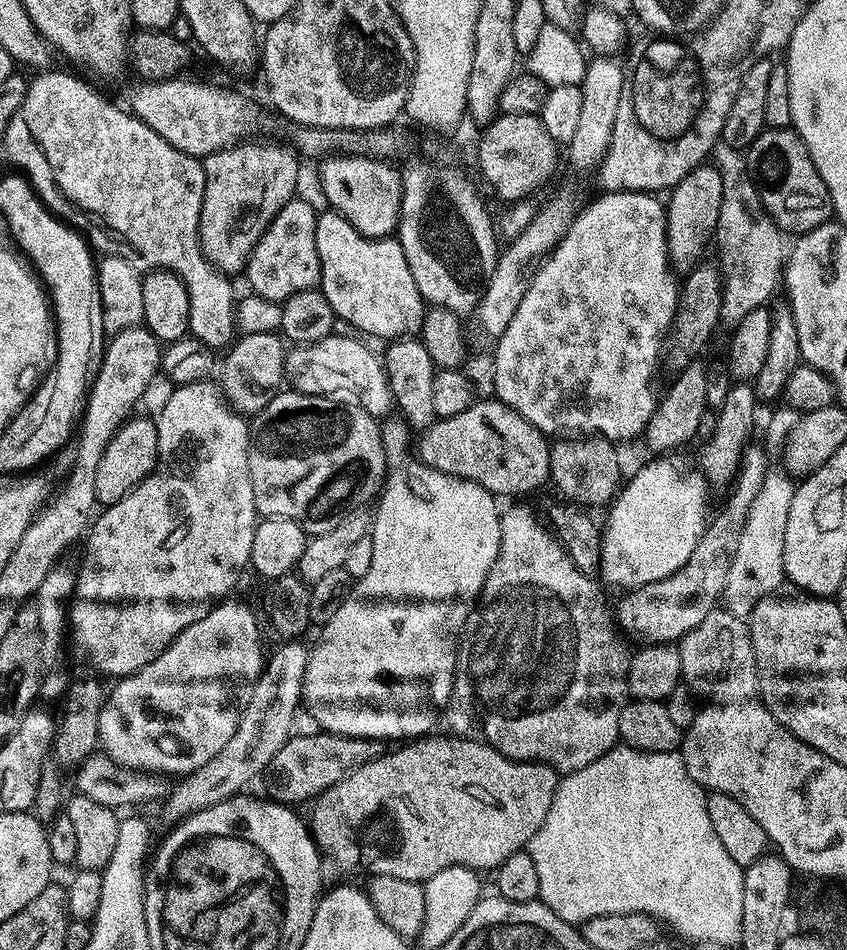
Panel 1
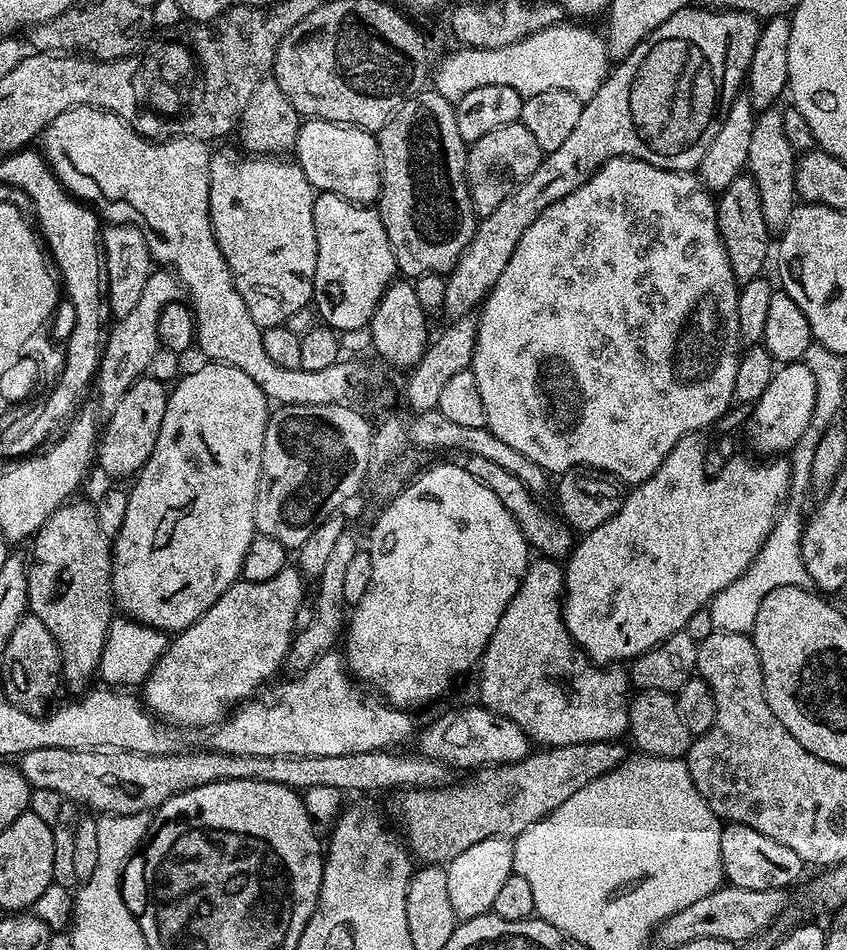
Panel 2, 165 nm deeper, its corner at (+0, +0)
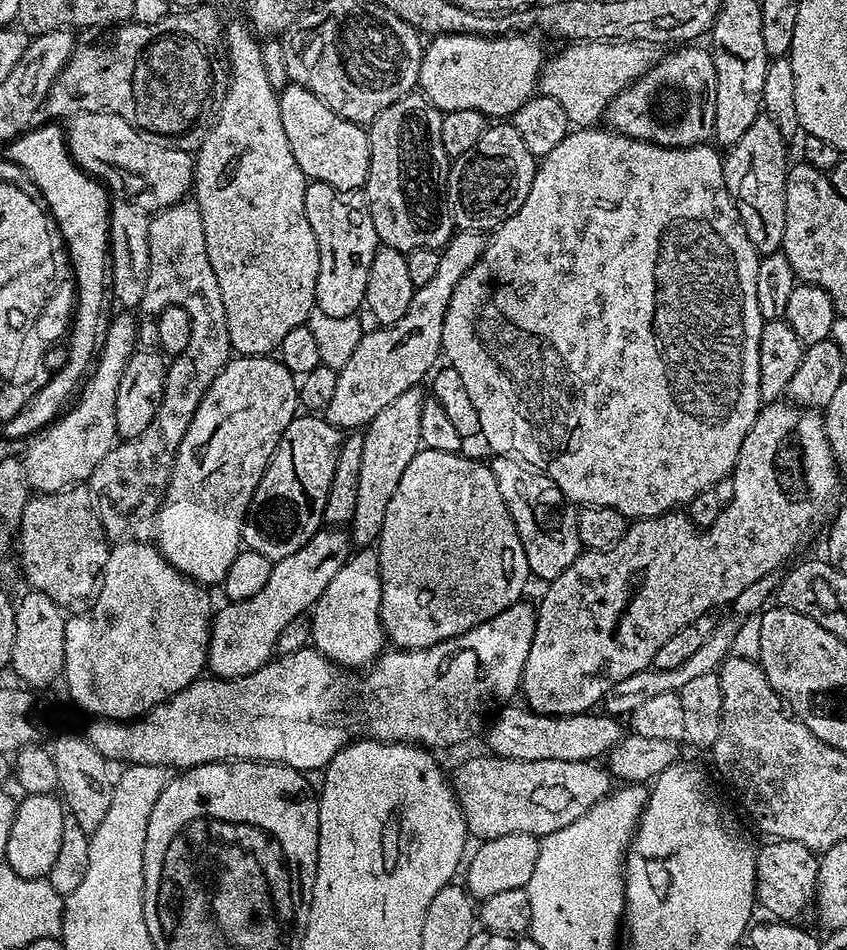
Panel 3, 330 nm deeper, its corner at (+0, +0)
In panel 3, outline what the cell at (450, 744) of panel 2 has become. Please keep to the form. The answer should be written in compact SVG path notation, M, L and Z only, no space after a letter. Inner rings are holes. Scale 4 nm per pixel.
M527 706L512 707L501 708L487 725L487 751L518 762L596 762L607 757L616 743L626 735L625 725L623 728L620 725L623 723L617 717L607 714L592 716L596 714L586 711L569 716L544 716L541 712L533 712Z

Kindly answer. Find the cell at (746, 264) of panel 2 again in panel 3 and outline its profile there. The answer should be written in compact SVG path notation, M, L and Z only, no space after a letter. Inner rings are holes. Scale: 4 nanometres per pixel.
M761 114L723 157L726 188L746 226L747 237L762 256L779 251L784 243L785 178L790 167L789 160L786 160L786 144L777 124L767 114Z

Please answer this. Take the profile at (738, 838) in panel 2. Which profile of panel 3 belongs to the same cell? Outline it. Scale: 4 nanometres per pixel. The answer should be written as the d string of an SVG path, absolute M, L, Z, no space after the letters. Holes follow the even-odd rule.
M769 839L767 843L756 853L756 899L759 907L773 912L777 921L799 921L804 907L807 904L809 907L816 895L819 868L817 853L802 846L802 842Z

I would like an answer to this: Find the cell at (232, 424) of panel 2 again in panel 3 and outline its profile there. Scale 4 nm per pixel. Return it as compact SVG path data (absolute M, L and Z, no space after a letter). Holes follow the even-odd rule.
M233 355L228 364L210 382L190 427L178 446L168 489L156 515L154 543L160 549L167 564L172 565L181 576L205 586L223 585L226 570L242 551L244 519L254 490L262 482L262 474L272 461L274 450L286 434L286 426L298 414L298 380L275 355L241 356Z

